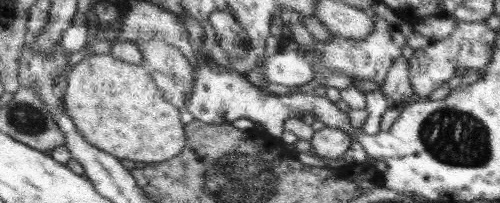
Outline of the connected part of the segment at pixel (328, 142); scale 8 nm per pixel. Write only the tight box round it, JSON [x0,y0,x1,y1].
[309,126,354,159]

